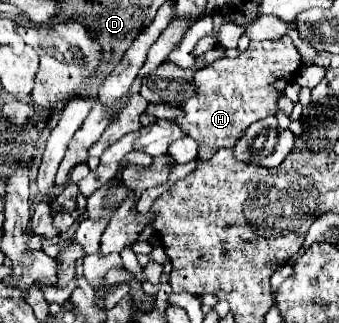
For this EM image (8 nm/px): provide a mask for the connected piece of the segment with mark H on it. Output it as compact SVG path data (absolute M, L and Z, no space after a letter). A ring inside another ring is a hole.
M283 37L279 41L251 41L249 49L243 51L237 59L219 59L203 69L199 69L195 73L195 87L197 87L197 95L187 99L181 107L185 109L185 117L177 119L177 123L181 125L181 129L193 137L199 145L199 161L211 159L219 149L227 147L233 149L237 139L245 133L245 129L259 121L265 119L269 115L277 115L279 119L285 117L283 111L279 111L277 101L283 97L283 91L287 87L287 83L293 81L295 73L301 67L301 55L297 51L297 47L293 45L293 41L289 37Z

